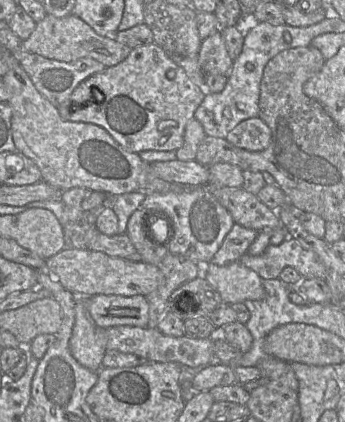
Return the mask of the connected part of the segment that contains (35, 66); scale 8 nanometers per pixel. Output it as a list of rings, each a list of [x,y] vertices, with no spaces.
[[[24,50],[17,55],[21,67],[35,88],[57,107],[70,97],[82,81],[106,68],[91,58],[63,62]]]

